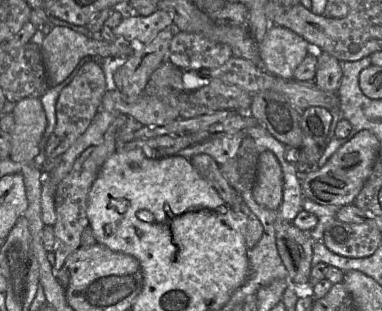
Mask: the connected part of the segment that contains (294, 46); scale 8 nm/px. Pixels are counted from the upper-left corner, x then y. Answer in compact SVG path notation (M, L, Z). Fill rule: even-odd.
M270 25L259 44L261 66L270 74L285 80L291 80L295 69L311 50L313 48L310 44L292 30L277 25Z

